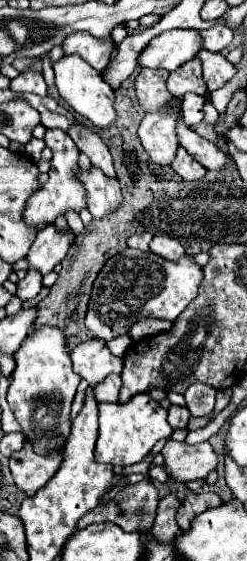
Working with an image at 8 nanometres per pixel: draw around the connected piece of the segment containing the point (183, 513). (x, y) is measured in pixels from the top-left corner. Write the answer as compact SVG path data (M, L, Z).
M191 492L191 494L187 494L181 500L181 506L177 510L177 524L179 524L179 528L187 528L187 524L193 520L193 516L205 512L207 508L217 508L221 504L223 504L223 500L215 492L201 492L201 494Z

